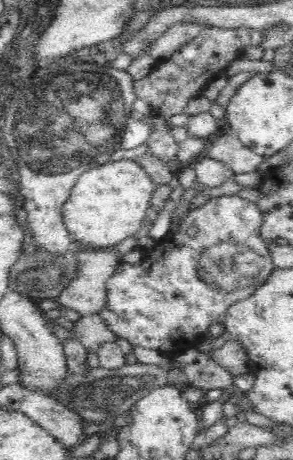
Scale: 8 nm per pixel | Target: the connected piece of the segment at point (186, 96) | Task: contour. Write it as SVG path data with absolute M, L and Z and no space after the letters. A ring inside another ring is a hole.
M244 26L234 29L204 28L196 38L181 46L168 60L150 71L144 78L135 81L134 92L138 98L147 101L153 110L158 110L159 114L167 120L174 114L183 113L192 99L202 95L212 78L222 74L233 60L241 57L248 36L256 40L254 44L258 44L260 32L246 29Z

